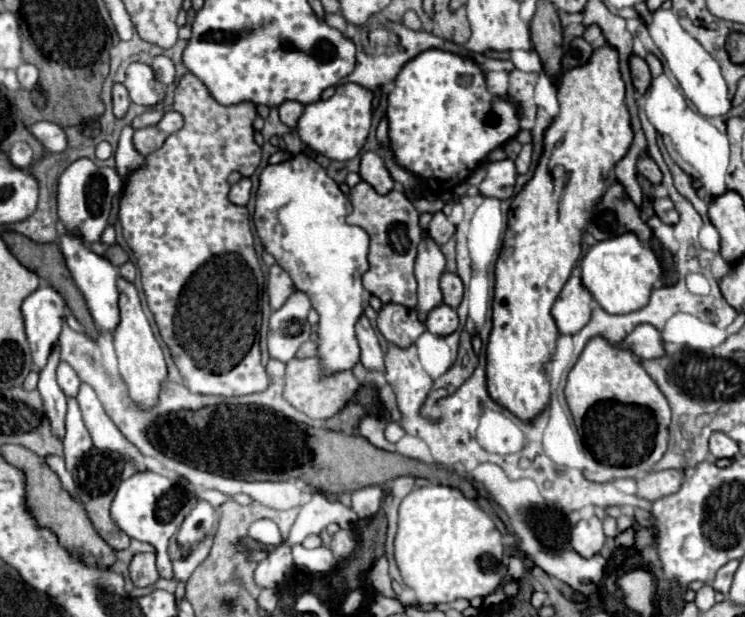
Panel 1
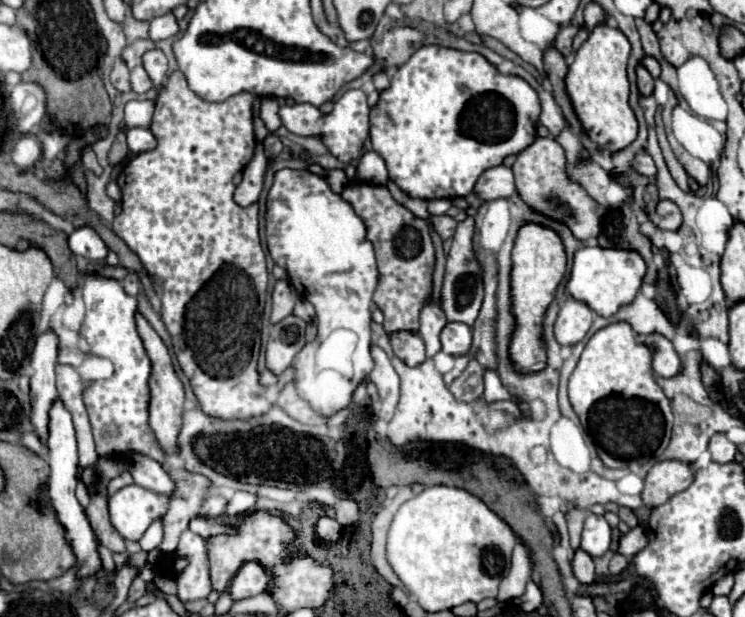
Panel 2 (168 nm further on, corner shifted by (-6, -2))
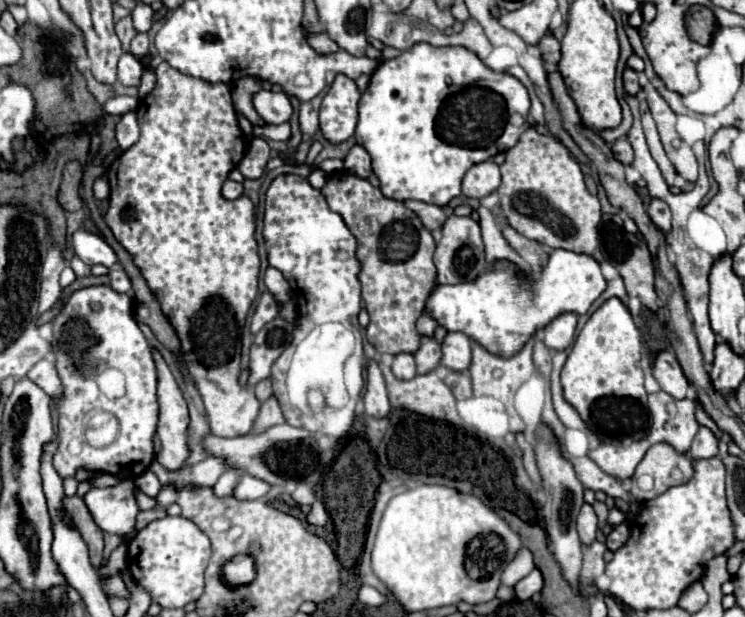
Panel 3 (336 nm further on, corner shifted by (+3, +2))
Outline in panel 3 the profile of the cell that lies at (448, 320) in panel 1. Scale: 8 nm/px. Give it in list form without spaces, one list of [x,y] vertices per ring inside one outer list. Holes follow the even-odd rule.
[[[446,334],[446,340],[442,344],[442,366],[464,372],[470,368],[472,362],[472,344],[466,334]]]

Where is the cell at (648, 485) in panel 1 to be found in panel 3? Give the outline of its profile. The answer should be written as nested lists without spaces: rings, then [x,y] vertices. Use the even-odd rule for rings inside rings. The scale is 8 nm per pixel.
[[[654,444],[642,462],[638,464],[632,480],[630,494],[636,502],[646,502],[672,486],[684,484],[692,478],[692,460],[686,454],[678,454],[670,444]]]

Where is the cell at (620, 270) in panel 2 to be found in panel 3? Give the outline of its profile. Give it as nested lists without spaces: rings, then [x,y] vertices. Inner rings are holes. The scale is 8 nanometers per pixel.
[[[550,250],[546,266],[538,270],[538,274],[524,276],[512,262],[496,260],[470,282],[436,284],[424,302],[424,310],[436,320],[438,326],[444,326],[446,332],[464,332],[470,340],[478,342],[488,352],[502,358],[510,358],[518,354],[524,348],[524,344],[538,330],[550,324],[556,316],[564,312],[586,314],[592,302],[604,292],[604,288],[606,288],[606,280],[602,278],[600,264],[594,258],[588,258],[586,254],[572,254],[568,250]]]

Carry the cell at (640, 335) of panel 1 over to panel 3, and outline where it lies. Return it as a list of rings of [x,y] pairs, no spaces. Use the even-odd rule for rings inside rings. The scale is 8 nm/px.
[[[660,352],[654,360],[652,366],[652,374],[658,380],[658,384],[662,386],[664,392],[668,392],[672,398],[682,400],[688,396],[690,392],[690,384],[676,360],[676,356],[672,356],[670,352]]]

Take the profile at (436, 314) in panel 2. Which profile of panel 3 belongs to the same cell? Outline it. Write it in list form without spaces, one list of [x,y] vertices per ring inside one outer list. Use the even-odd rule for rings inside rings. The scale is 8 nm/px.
[[[422,338],[420,350],[414,354],[414,358],[416,358],[418,374],[434,372],[440,366],[440,360],[442,360],[440,344],[434,338]]]

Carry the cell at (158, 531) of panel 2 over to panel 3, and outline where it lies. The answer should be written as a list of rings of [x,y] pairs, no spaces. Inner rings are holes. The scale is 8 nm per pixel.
[[[146,470],[142,476],[138,476],[136,480],[134,480],[134,484],[142,490],[142,492],[146,492],[148,496],[156,496],[158,492],[160,492],[160,480],[156,478],[156,474],[152,472],[152,470]]]

